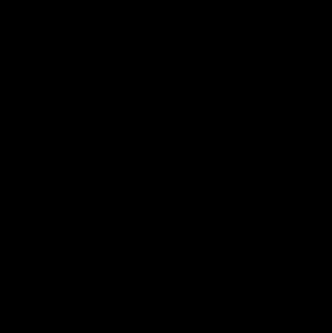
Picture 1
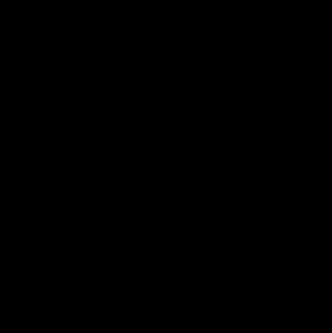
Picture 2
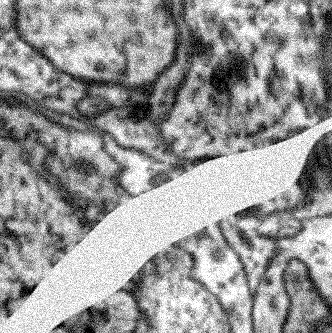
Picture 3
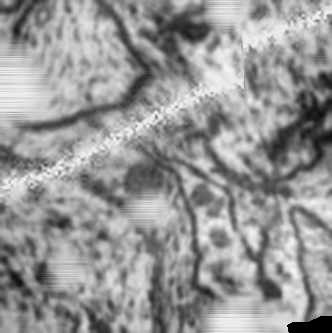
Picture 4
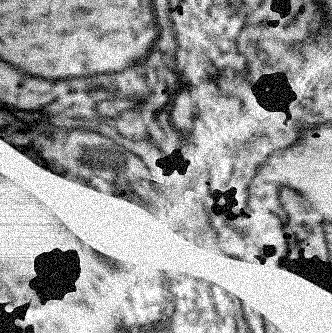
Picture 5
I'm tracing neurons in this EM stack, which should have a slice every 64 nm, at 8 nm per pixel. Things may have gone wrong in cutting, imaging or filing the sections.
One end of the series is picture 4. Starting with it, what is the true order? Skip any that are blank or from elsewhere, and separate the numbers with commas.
4, 5, 3

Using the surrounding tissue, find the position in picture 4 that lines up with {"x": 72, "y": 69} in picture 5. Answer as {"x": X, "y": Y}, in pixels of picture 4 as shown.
{"x": 82, "y": 107}

